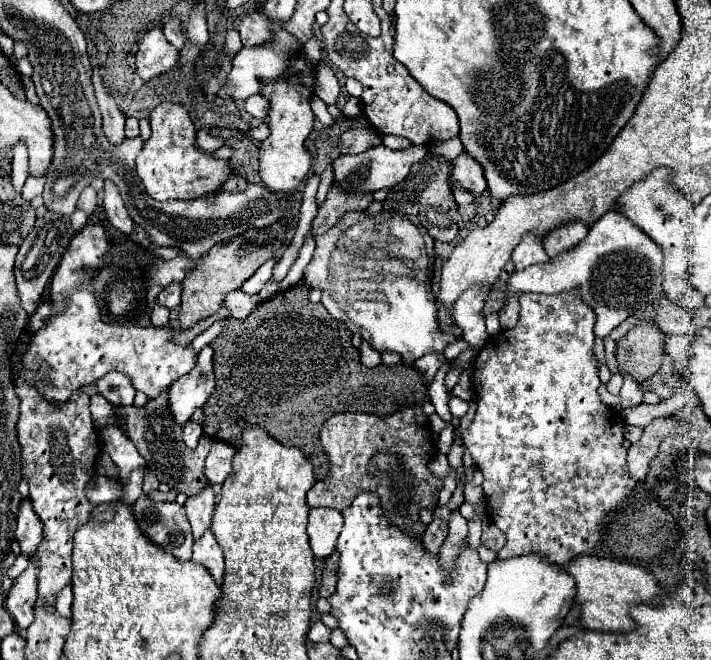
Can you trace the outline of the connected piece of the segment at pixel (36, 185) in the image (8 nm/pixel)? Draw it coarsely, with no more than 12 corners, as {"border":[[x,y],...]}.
{"border":[[29,176],[21,192],[23,200],[31,202],[43,194],[45,178]]}

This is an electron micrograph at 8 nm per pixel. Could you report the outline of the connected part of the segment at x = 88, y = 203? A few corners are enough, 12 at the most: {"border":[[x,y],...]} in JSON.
{"border":[[91,186],[81,192],[77,208],[93,214],[97,194]]}

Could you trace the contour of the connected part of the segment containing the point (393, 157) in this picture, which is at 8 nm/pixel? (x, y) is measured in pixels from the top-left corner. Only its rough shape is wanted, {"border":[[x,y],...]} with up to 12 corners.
{"border":[[381,146],[333,162],[349,192],[375,192],[405,180],[427,146]]}

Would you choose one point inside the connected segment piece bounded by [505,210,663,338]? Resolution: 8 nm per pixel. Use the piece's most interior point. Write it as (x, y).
(617, 266)

